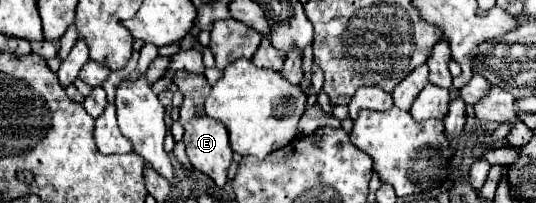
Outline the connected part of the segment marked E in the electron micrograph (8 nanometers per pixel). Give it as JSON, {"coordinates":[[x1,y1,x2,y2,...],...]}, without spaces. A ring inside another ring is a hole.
{"coordinates":[[178,71,174,83,184,93,184,103,182,103,179,111,179,122,184,127,186,155,188,155,194,169,206,173,208,177,214,179,216,185,224,187,226,181,228,181,226,173,228,173,228,167,232,163,232,149,230,149,230,143,228,143,226,127,220,125,218,121,210,119,204,113,204,101,210,95,210,83,206,81,204,75,196,75,196,73,188,73,188,71]]}

